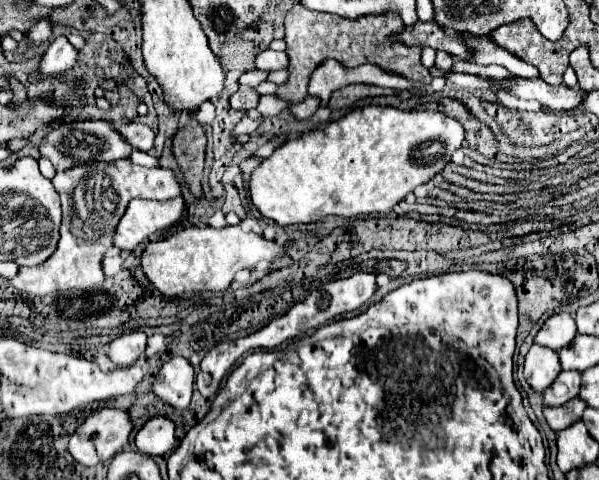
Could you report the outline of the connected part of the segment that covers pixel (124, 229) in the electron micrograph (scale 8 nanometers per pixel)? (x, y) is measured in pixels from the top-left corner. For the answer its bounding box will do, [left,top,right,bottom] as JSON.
[112,196,184,252]

